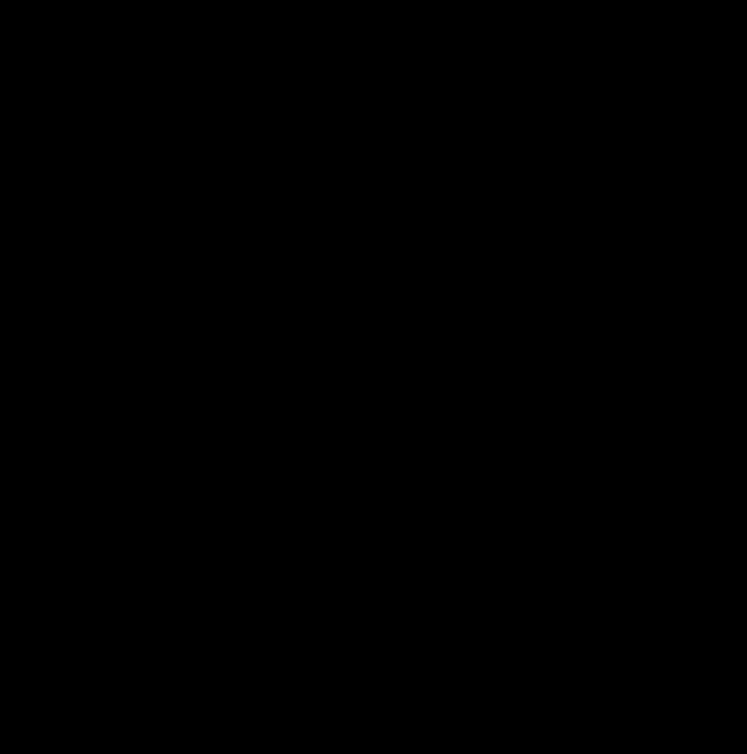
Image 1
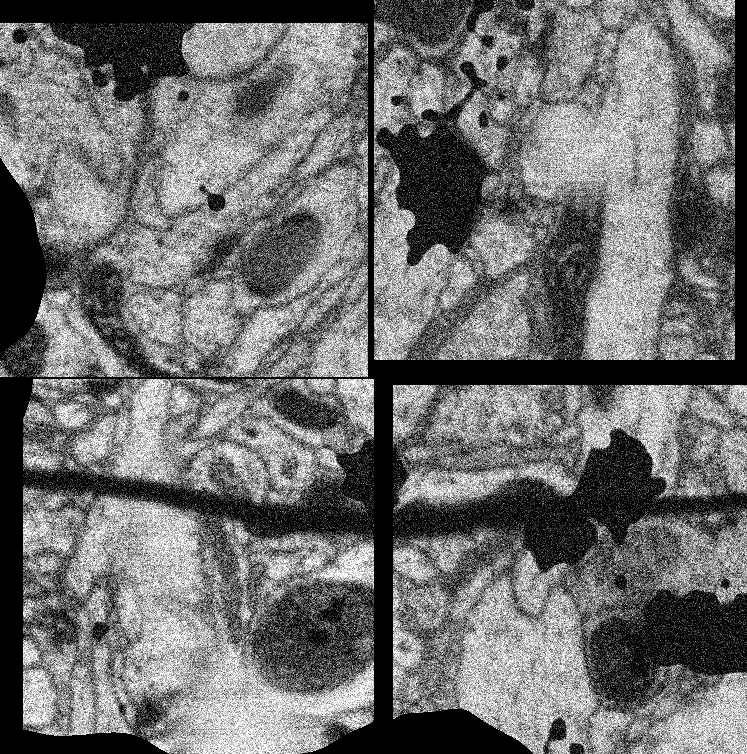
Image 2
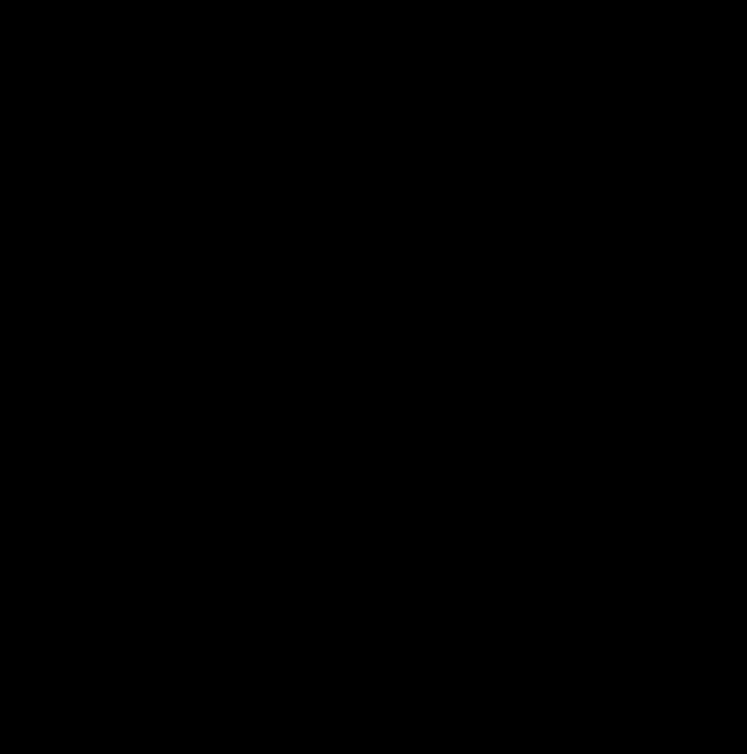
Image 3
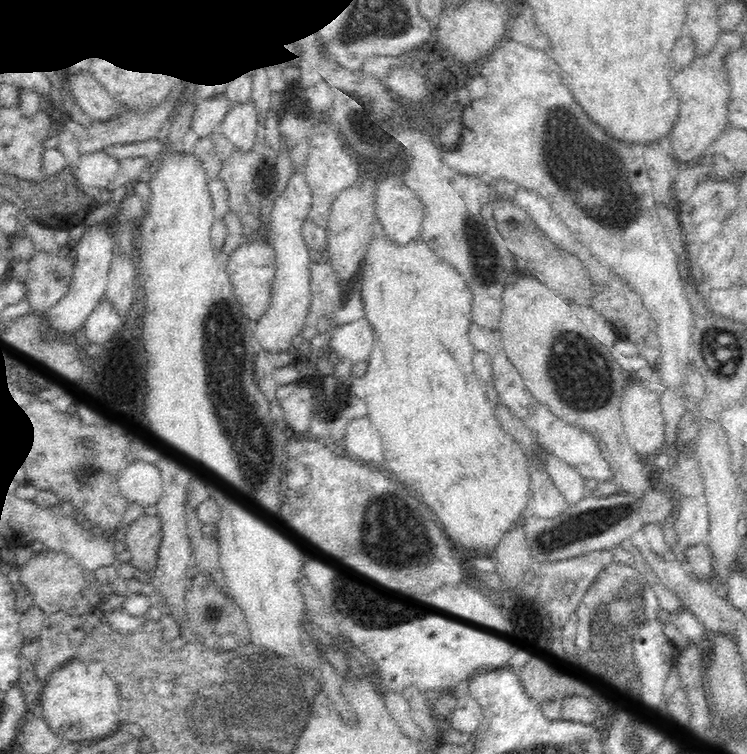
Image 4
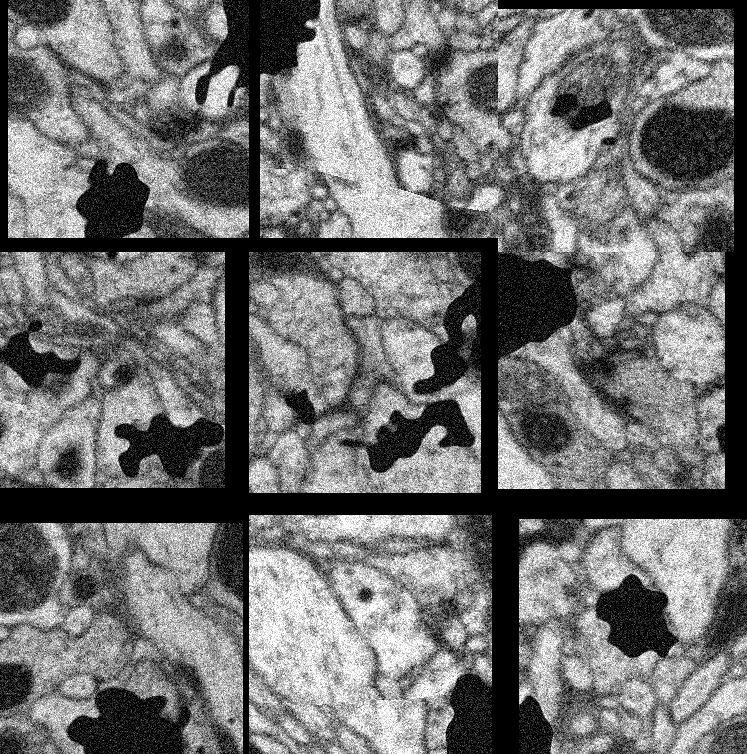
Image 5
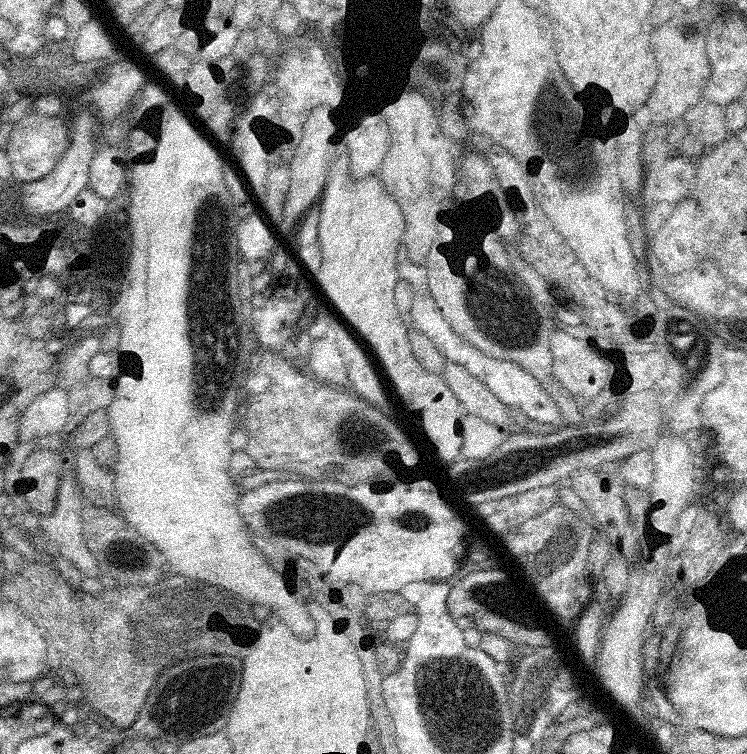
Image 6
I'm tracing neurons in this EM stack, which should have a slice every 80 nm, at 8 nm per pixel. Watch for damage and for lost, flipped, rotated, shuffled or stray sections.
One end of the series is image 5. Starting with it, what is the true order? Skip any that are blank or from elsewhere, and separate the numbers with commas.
5, 2, 6, 4

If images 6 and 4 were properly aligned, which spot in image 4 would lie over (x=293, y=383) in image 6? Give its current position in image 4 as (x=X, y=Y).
(x=332, y=470)

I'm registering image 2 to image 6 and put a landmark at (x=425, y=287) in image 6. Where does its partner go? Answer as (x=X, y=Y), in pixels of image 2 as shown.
(x=352, y=240)

